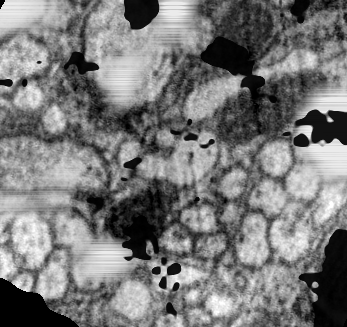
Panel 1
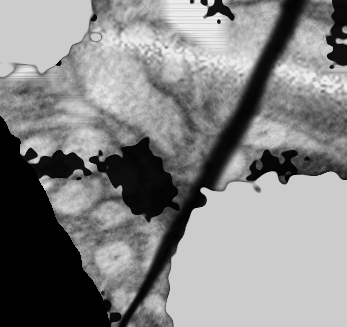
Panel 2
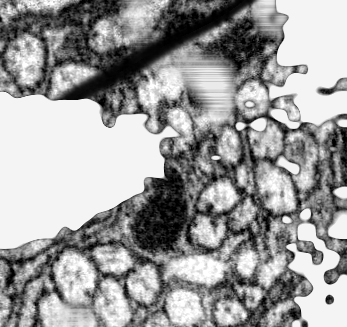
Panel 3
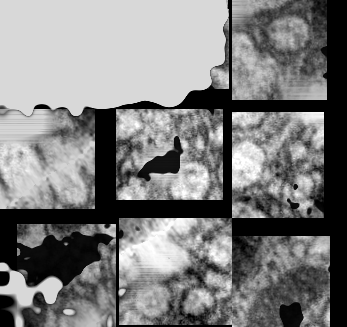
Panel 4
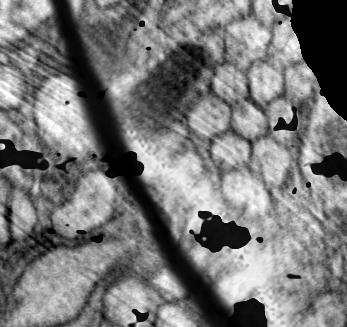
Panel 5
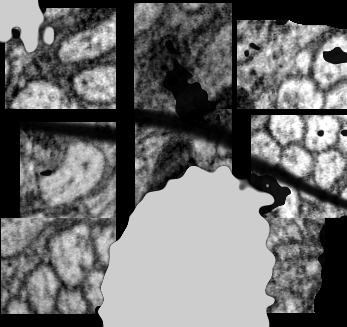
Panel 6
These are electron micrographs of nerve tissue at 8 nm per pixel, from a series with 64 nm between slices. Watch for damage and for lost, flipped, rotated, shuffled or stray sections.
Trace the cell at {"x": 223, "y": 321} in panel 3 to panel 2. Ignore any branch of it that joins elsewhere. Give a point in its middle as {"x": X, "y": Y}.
{"x": 124, "y": 300}

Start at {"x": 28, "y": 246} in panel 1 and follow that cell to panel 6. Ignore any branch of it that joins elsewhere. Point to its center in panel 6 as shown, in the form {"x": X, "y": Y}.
{"x": 71, "y": 254}

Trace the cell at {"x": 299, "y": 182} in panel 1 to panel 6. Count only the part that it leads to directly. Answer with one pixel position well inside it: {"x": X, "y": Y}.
{"x": 296, "y": 165}

